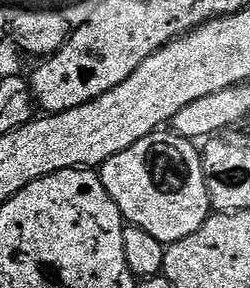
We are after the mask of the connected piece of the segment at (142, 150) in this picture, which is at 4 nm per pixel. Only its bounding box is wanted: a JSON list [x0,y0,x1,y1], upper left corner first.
[100,131,211,246]

